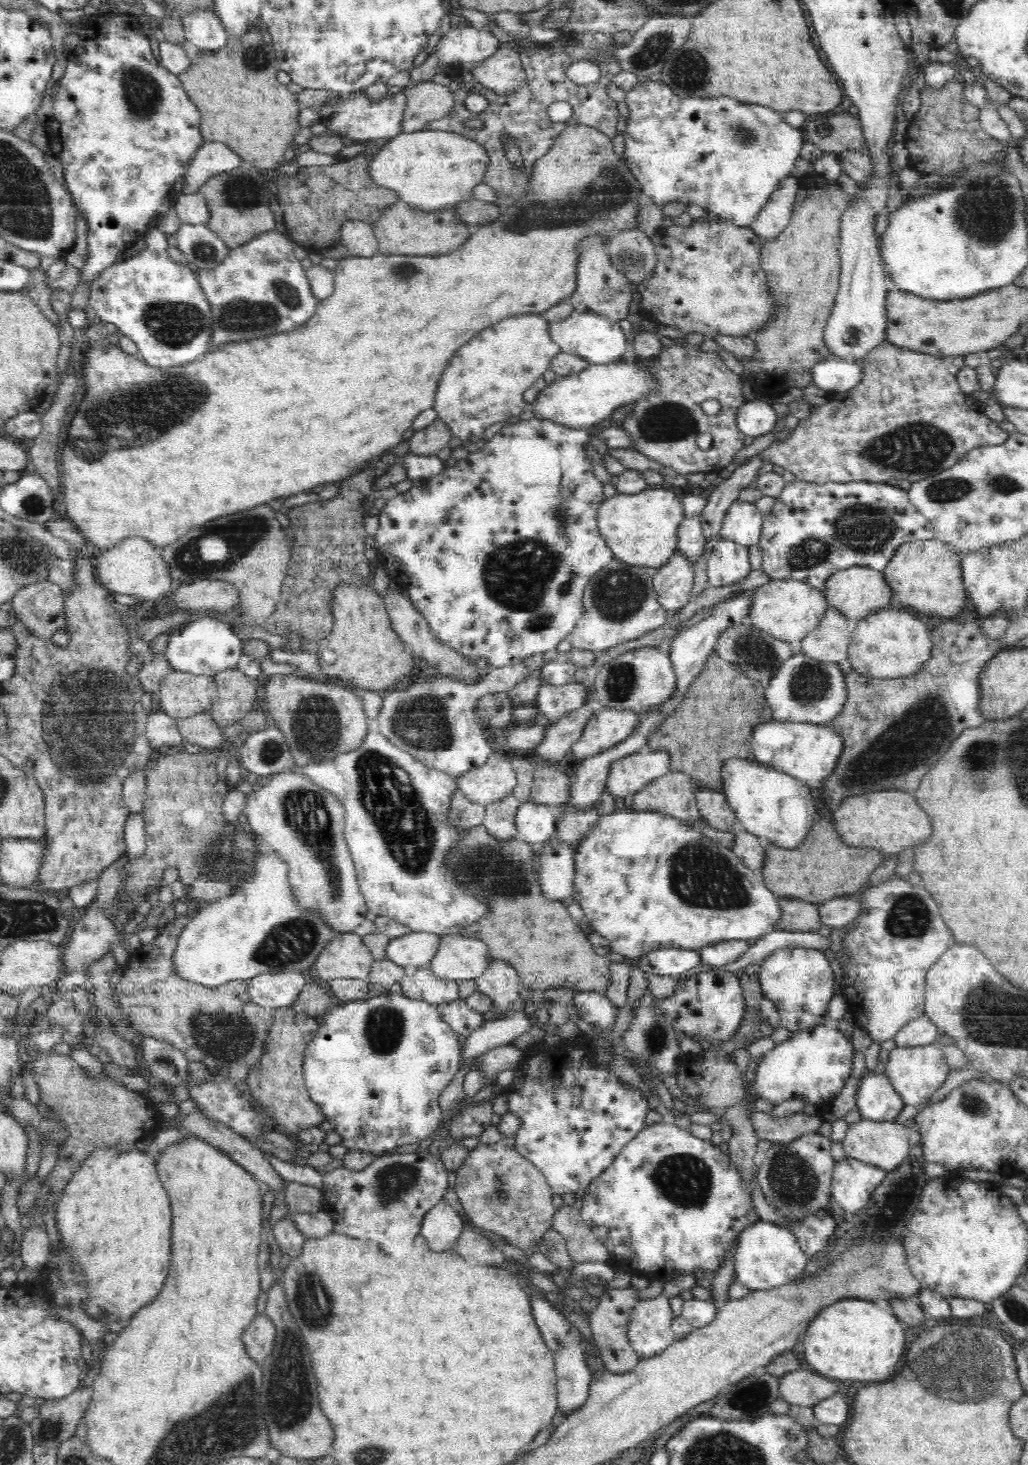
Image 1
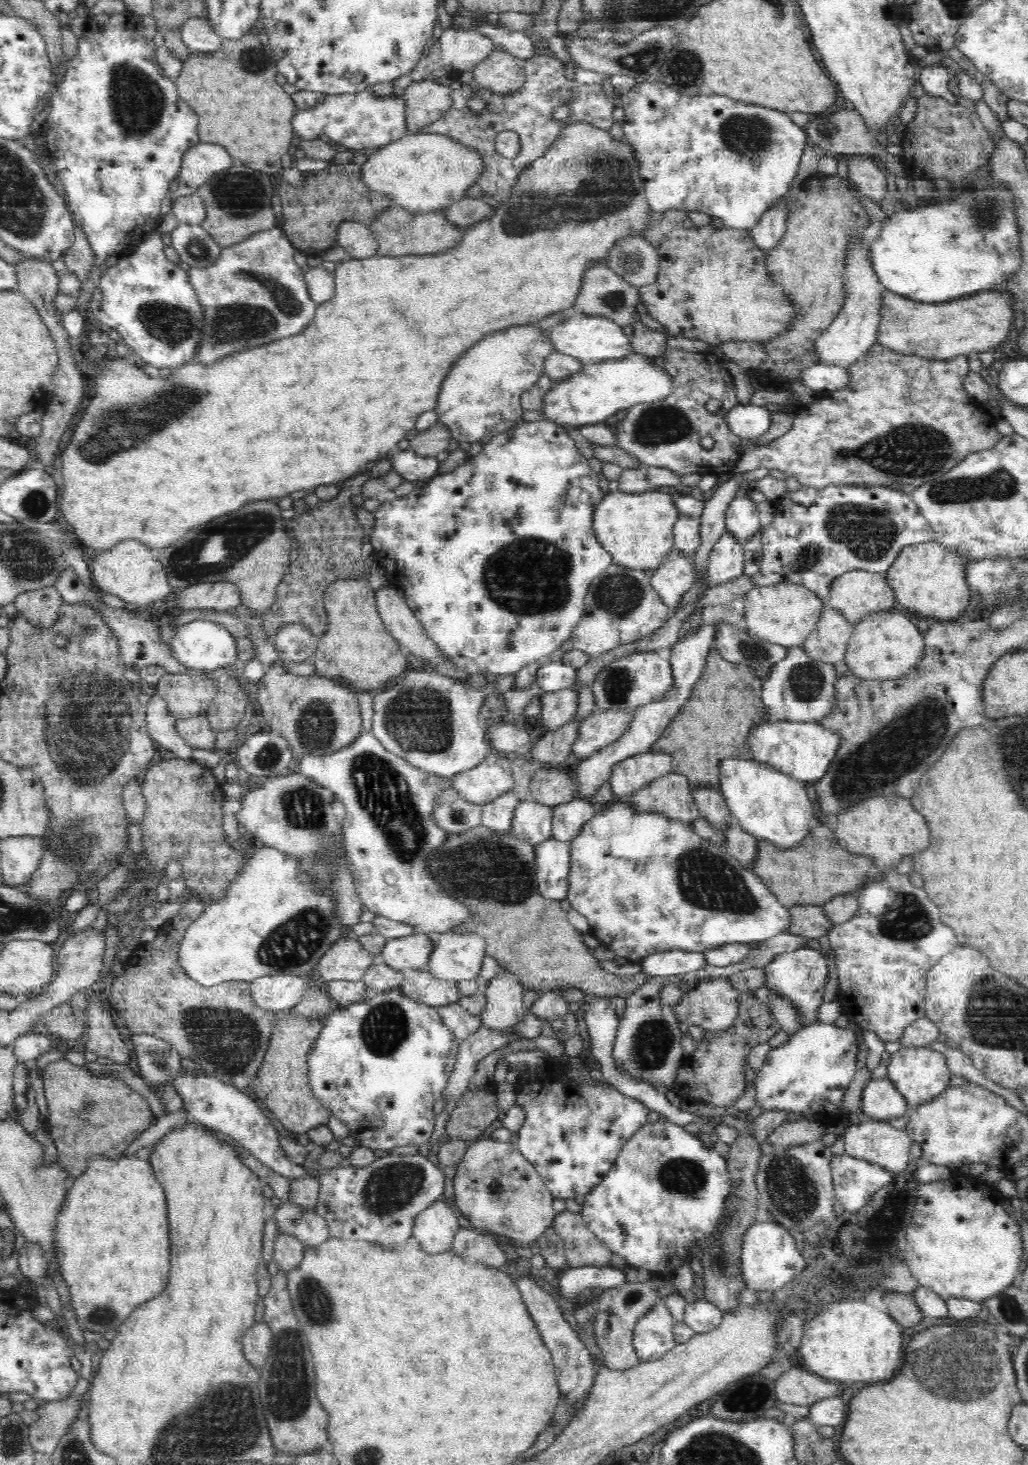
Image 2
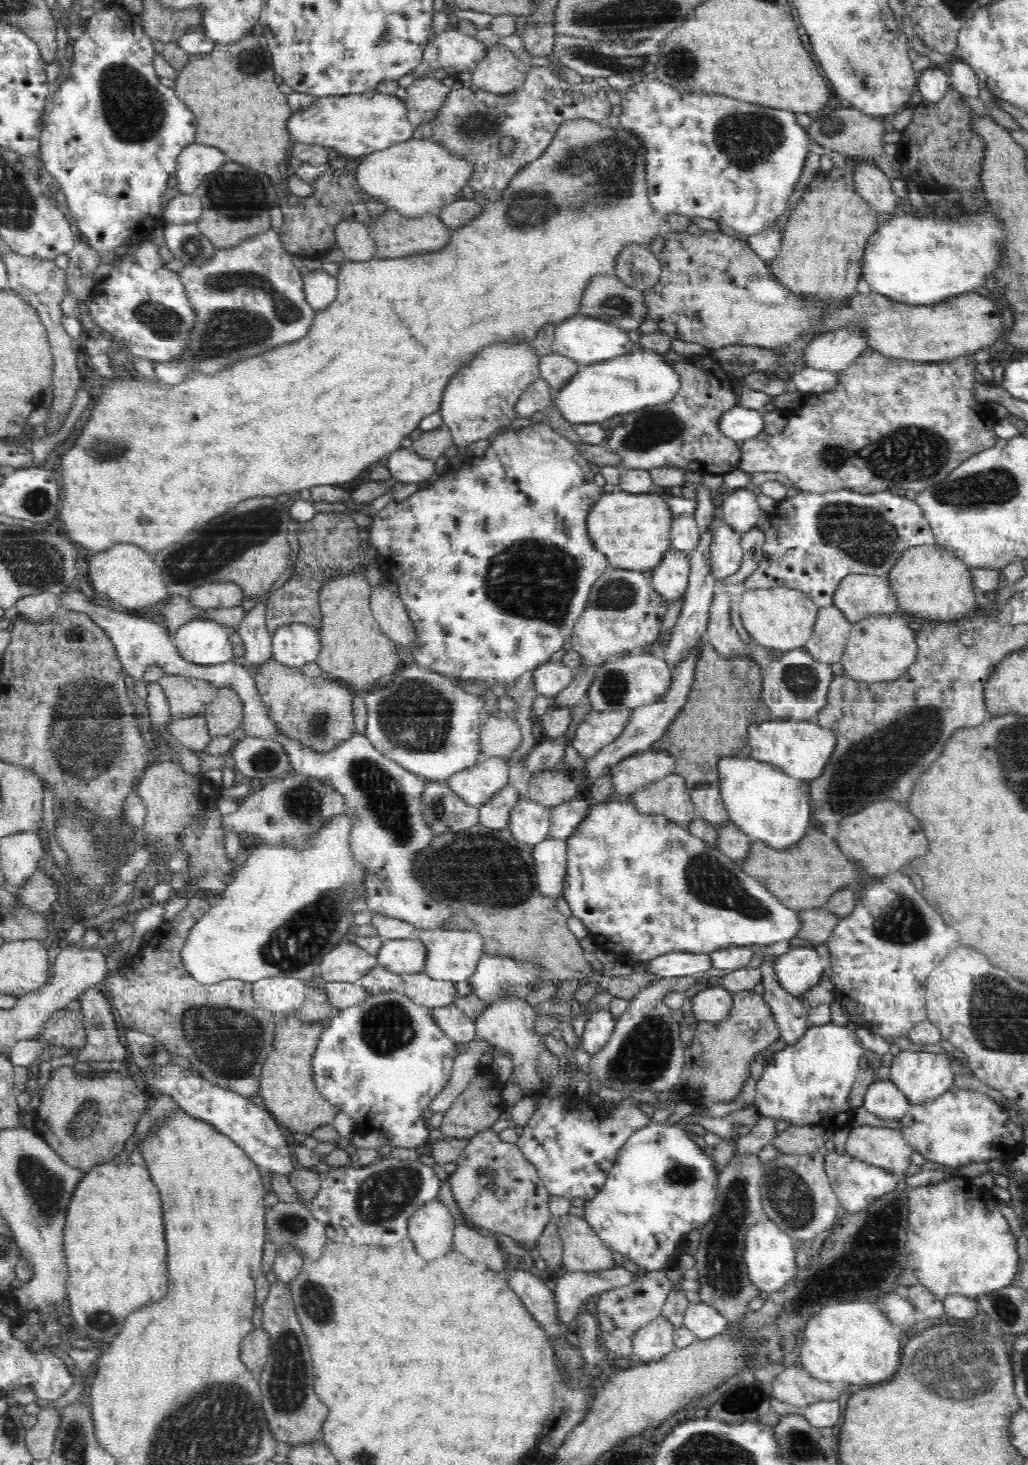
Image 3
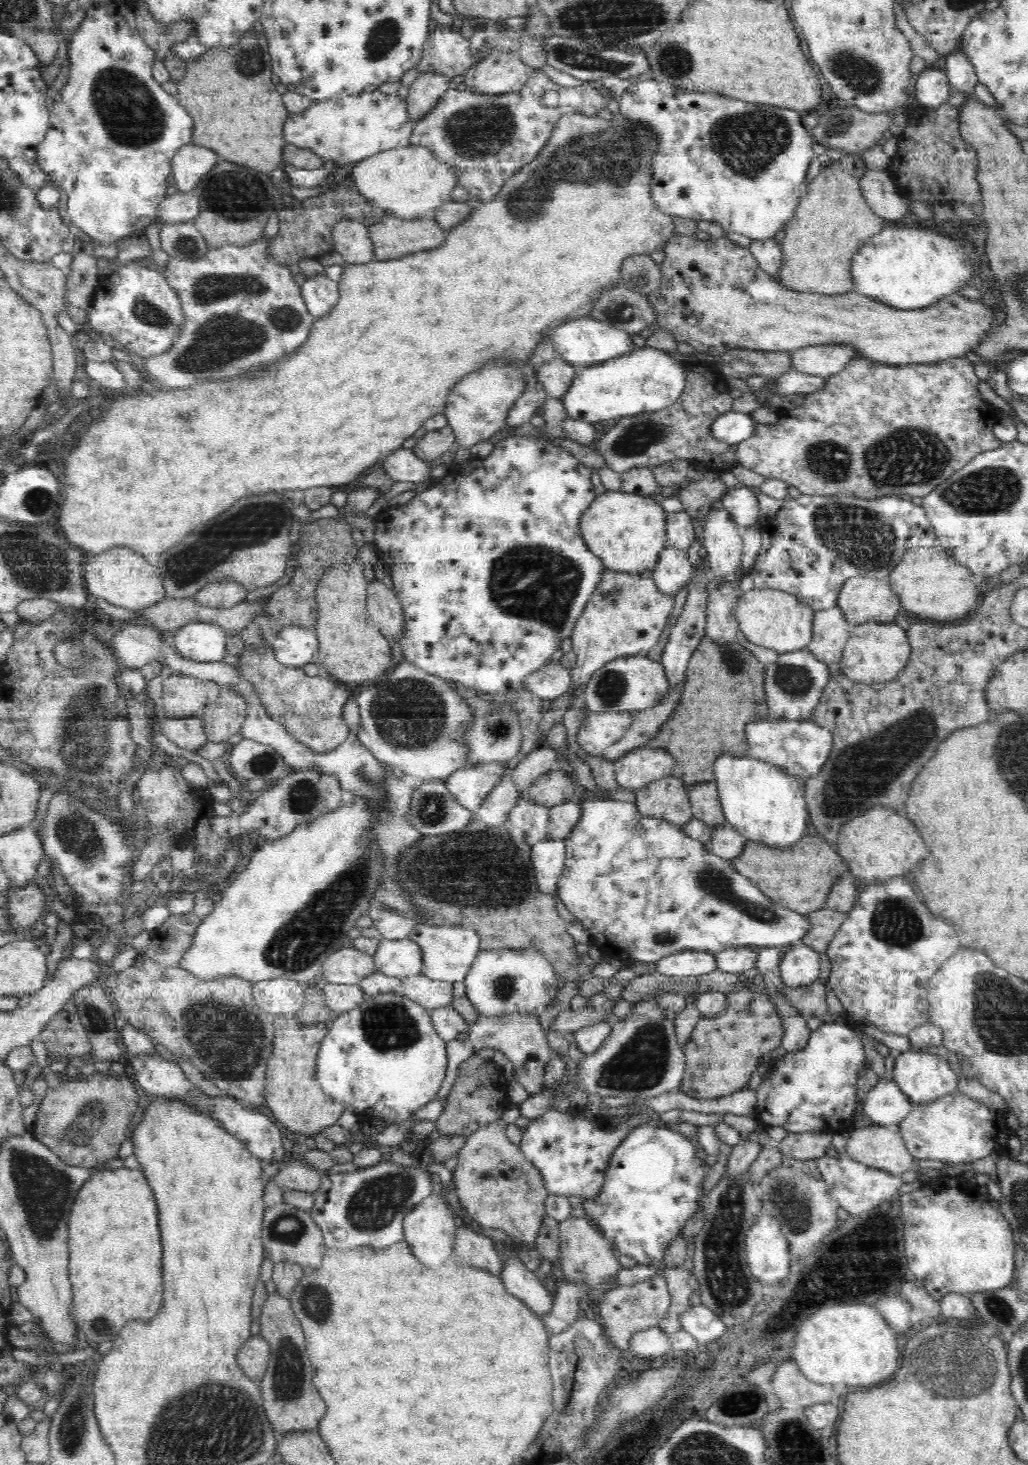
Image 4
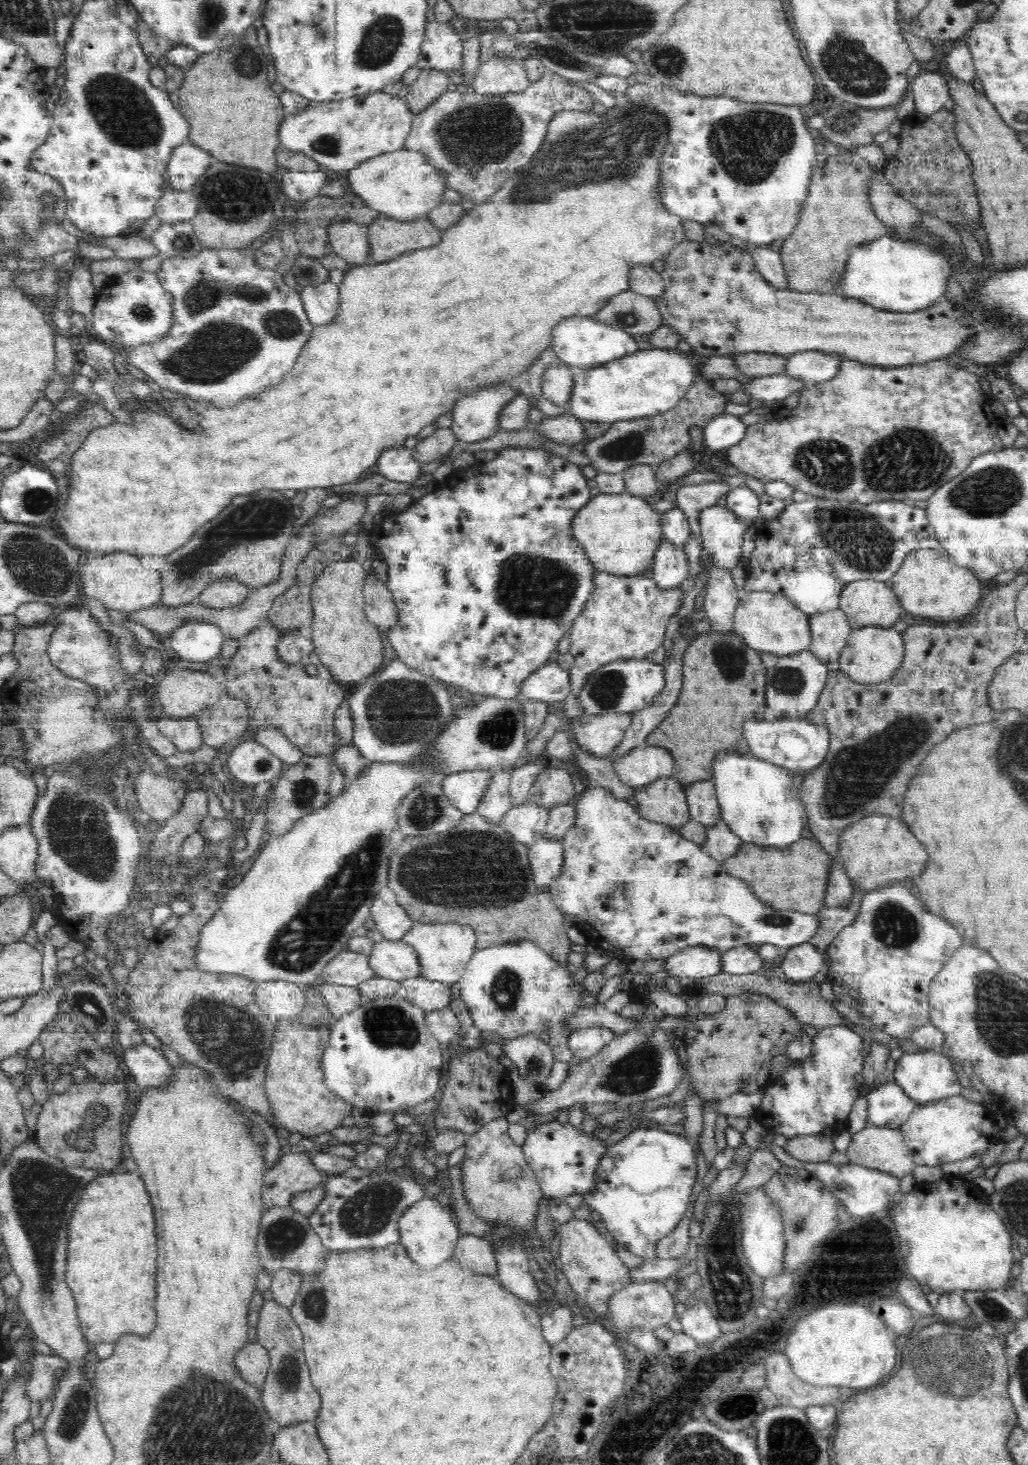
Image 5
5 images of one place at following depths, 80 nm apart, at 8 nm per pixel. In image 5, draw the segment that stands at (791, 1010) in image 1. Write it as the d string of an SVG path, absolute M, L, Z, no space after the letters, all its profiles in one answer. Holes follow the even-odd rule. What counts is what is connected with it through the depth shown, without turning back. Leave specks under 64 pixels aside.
M810 943L790 947L777 963L778 974L789 982L812 979L824 966L823 953Z

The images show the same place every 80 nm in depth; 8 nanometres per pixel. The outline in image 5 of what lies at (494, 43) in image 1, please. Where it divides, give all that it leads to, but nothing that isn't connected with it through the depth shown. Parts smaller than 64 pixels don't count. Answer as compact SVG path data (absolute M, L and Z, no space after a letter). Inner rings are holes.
M436 19L427 22L417 67L446 72L462 70L462 42L450 24Z

